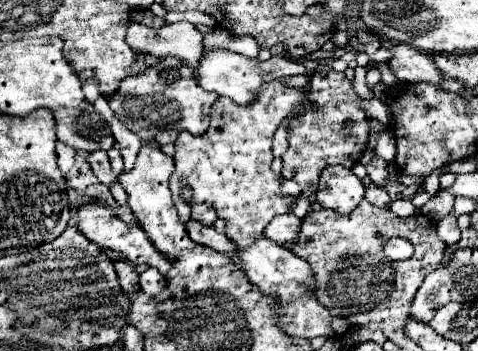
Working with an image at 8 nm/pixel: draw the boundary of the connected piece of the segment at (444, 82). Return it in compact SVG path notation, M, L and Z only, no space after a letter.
M396 43L388 51L392 53L392 59L388 61L388 67L398 81L404 81L404 83L426 81L426 83L446 87L448 91L454 91L454 93L462 91L462 83L458 83L454 79L444 79L440 75L440 71L432 63L430 55L416 51L406 43Z

